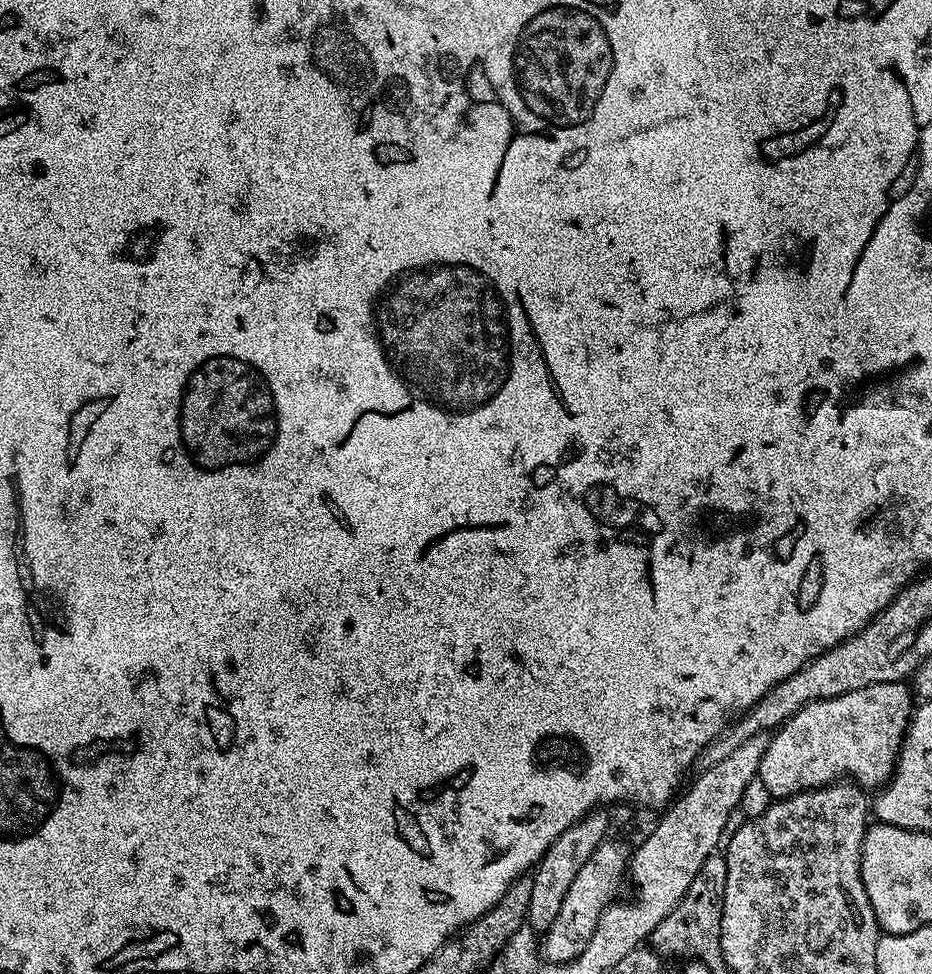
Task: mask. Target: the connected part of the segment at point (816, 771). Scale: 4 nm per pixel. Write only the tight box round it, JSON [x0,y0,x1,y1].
[758,682,914,798]

